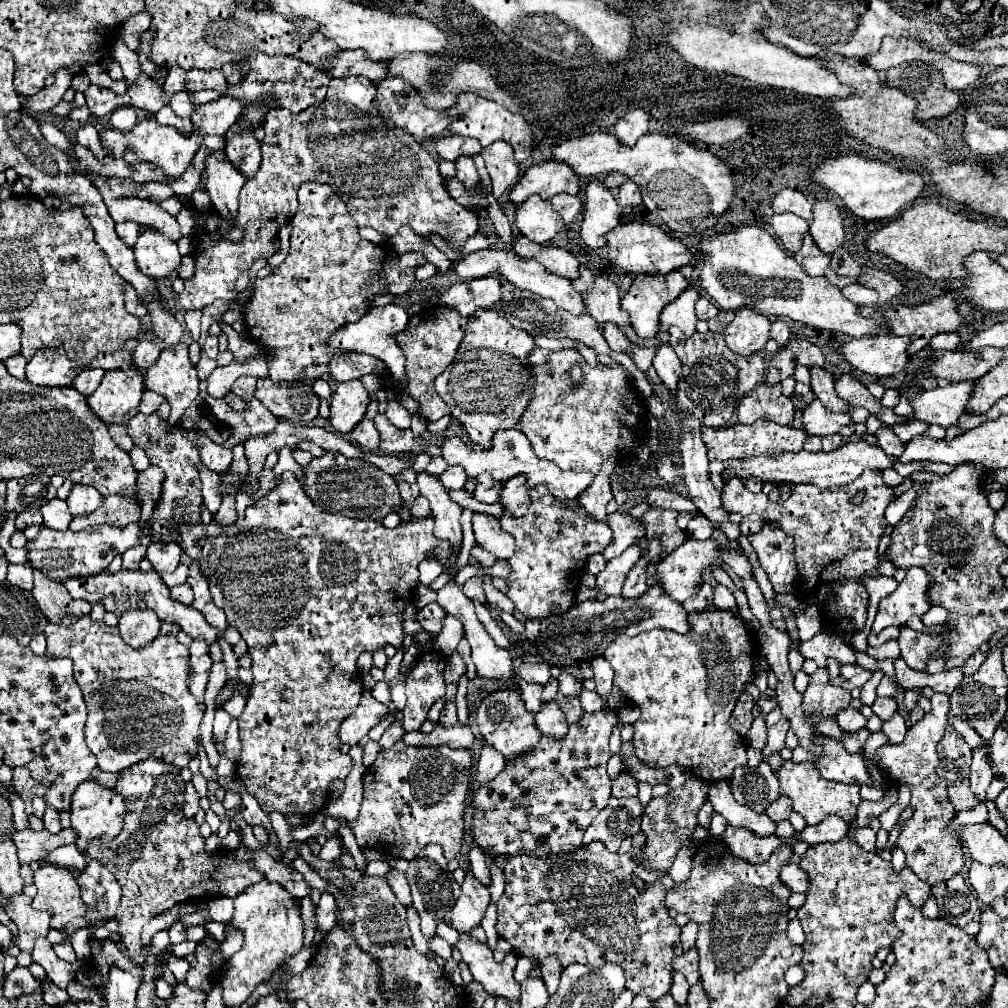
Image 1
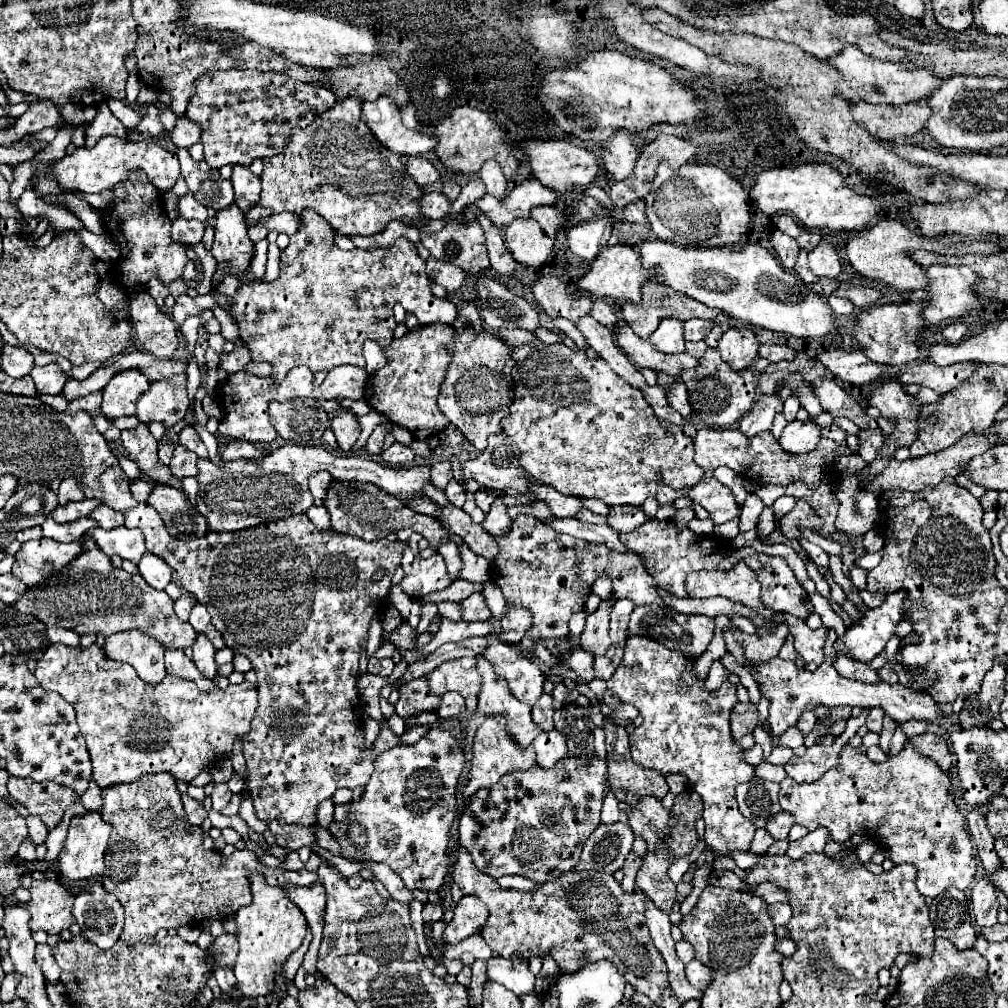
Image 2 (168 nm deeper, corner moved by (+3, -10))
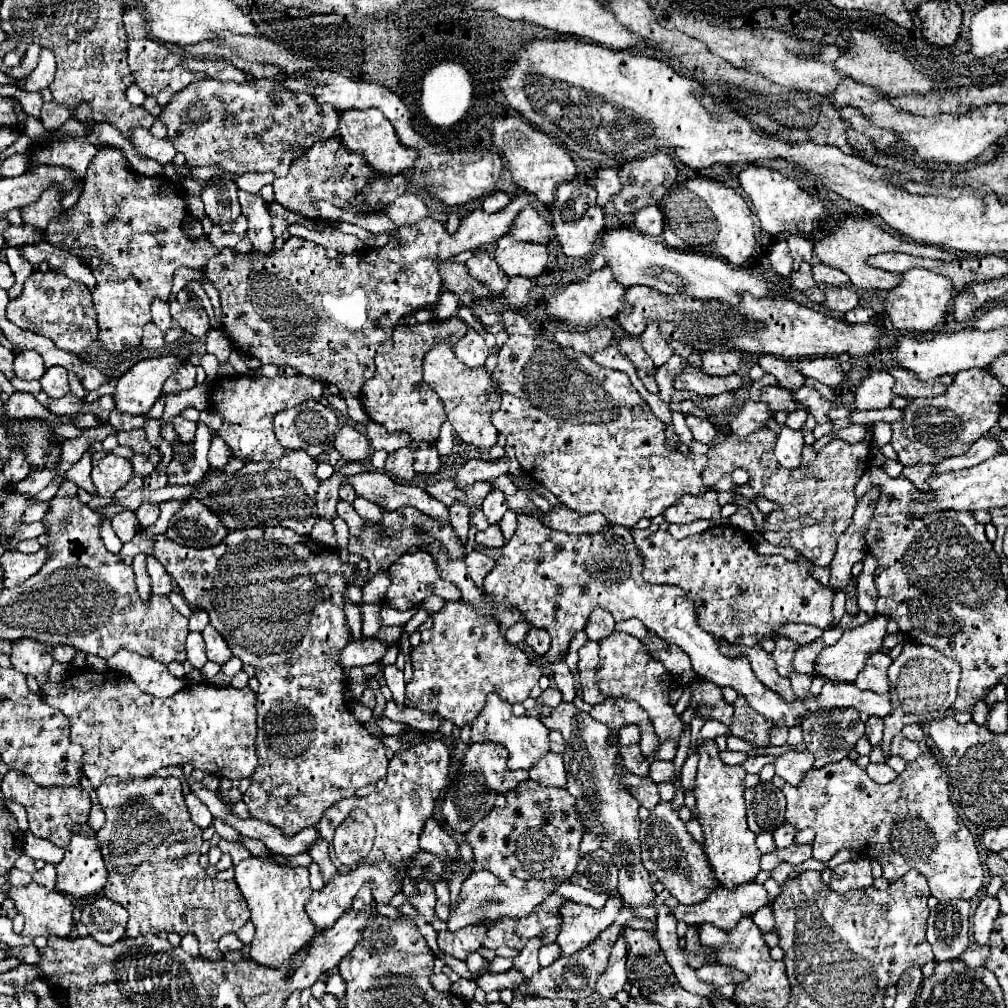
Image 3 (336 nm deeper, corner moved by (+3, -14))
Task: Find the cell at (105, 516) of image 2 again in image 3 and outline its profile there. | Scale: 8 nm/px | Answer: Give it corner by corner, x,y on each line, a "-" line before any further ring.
125,509
125,511
121,511
121,513
117,513
117,515
111,517
111,525
113,525
117,537
119,537
123,543
127,543
127,541
131,541
133,535
135,535
137,517
135,517
133,511
127,511
127,509

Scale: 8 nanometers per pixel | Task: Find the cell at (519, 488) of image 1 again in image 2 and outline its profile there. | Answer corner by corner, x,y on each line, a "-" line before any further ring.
501,495
493,501
493,507
491,507
491,511
487,513
485,521
481,523
481,527
483,527
489,535
493,535
493,537
505,535
505,533
509,531
511,519
509,519
509,515
507,515
507,505
503,503
503,497
501,497

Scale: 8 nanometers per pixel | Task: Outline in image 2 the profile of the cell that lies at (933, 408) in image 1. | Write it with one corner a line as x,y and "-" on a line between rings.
895,379
881,383
869,393
867,403
871,407
877,407
883,417
893,421
895,427
893,427
893,433
885,437
881,455
877,455
869,463
867,479
879,475
889,465
889,459
893,459
895,451
901,447
909,447
913,439
917,437
917,415
921,411
921,405
915,405
913,399
915,397
907,395

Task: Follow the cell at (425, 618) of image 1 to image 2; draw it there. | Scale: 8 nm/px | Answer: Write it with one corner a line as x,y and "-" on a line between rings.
401,623
395,631
391,631
387,637
383,637
381,643
387,643
389,641
389,643
393,643
401,651
401,649
413,649
415,639
417,639
415,629
411,629
409,623

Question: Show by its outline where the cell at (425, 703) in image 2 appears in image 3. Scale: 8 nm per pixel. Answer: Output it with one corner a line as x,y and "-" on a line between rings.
394,664
386,666
382,671
386,685
393,693
393,701
397,703
399,709
405,709
407,707
405,704
406,683
402,670
399,670

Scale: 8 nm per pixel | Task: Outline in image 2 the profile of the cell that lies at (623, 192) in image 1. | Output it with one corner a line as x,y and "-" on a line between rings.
637,201
637,203
631,203
629,207
625,207
625,221
629,221
629,223
647,223
645,203

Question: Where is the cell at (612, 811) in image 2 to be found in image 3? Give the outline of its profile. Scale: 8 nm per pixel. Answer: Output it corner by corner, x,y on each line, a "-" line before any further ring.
585,833
583,835
583,841
581,841
581,855
587,855
595,849
601,847
601,841
603,841
603,835
597,835
597,833

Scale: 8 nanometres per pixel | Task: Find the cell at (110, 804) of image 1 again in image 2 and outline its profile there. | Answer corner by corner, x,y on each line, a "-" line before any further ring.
87,813
85,817
73,817
71,825
69,825
69,835
67,841
59,853
57,865
61,871
61,877
71,879
71,881
85,881
85,879
93,879
93,877
101,877
105,871
105,849
109,843
109,835
111,835
113,827
109,827
99,813

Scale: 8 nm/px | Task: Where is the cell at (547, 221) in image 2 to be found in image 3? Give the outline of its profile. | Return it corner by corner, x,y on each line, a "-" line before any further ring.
527,205
515,219
509,235
519,241
535,241
535,243
549,243
549,225
537,213
535,207

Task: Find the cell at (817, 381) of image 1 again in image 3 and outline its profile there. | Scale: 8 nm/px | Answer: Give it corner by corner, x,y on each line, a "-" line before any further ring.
763,387
761,391
761,401
765,401
769,405
771,411
791,411
791,409
801,409
801,403
797,403
793,397
791,397
791,391
789,389
783,389
783,387

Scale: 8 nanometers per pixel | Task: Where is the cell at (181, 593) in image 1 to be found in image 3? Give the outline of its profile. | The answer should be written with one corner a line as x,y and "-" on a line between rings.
197,609
193,611
193,615
189,617
189,631
203,631
209,625
209,615
205,615
205,611

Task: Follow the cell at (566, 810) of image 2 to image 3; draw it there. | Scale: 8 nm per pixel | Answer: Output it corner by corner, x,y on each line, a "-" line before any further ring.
533,779
505,793
505,799
505,807
493,807
485,819
465,833
465,843
475,855
475,867
491,871
501,881
509,877
569,881
581,859
579,843
587,831
583,815
575,809
577,799
565,787
541,787

